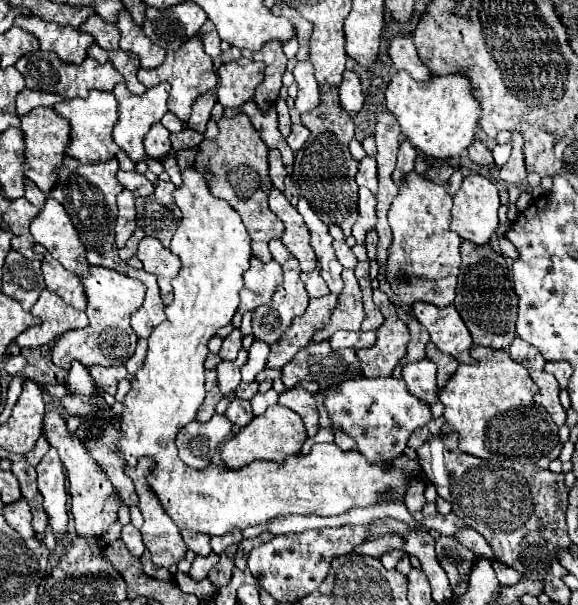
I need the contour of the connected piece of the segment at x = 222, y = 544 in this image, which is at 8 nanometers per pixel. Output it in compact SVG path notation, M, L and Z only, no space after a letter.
M224 535L224 537L212 537L212 551L216 553L216 555L220 555L226 547L230 547L230 545L236 545L236 543L240 543L242 541L242 535L238 535L238 539L234 537L234 539L230 539L232 535Z

